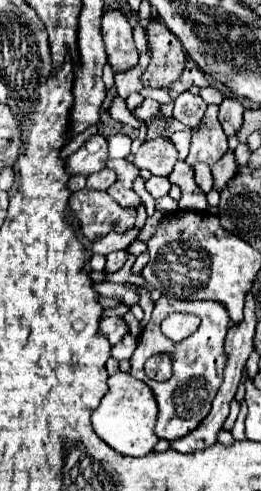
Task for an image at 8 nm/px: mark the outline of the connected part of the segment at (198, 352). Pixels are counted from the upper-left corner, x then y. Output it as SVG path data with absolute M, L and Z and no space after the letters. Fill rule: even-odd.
M162 297L156 303L148 325L144 327L144 331L138 339L138 347L136 347L134 355L130 357L130 371L128 373L132 377L144 381L156 397L158 419L156 419L154 433L160 439L166 439L166 441L180 439L180 437L188 435L190 431L194 431L200 425L200 421L208 415L212 399L216 397L216 391L222 383L222 371L224 371L224 365L226 365L224 337L228 333L228 325L230 325L230 317L226 317L226 309L222 309L222 305L218 305L216 301L180 301L180 299ZM174 311L194 313L202 319L198 331L192 333L188 339L184 339L180 343L174 343L174 341L166 339L160 331L160 321ZM158 353L166 353L172 359L172 377L164 383L158 383L144 373L146 359L152 357L152 355L158 355Z

